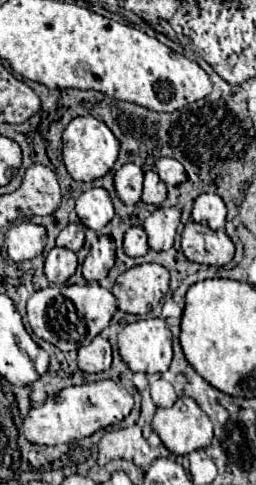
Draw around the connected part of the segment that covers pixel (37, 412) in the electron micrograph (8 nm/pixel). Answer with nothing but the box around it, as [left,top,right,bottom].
[23,379,133,445]

